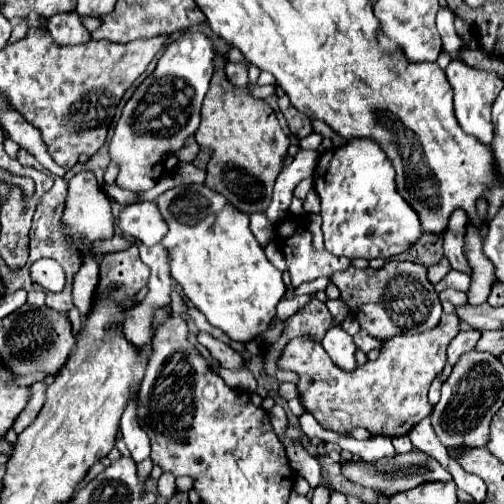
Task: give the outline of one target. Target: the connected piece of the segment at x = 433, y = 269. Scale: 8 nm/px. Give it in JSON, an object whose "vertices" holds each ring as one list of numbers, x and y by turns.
{"vertices":[[443,257,437,265,431,265,431,267,429,267,429,281,435,285,435,283,441,281,449,271,451,271,451,265,449,265,449,261]]}

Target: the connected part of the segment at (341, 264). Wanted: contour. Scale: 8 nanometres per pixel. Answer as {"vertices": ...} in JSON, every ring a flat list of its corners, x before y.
{"vertices":[[289,215,277,225,277,243,285,255,287,269,291,271,291,285,299,287,301,283,315,281,317,277,331,279,333,273,345,271,351,261,345,257,335,257,327,251,317,253,311,247,311,233,301,225,295,215]]}

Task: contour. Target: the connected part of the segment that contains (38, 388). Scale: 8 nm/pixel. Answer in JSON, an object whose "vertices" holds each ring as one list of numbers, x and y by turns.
{"vertices":[[33,383,29,385,29,401,25,405,25,411,21,411,21,415,15,419,13,423,13,431,19,435,39,413,39,409,43,407,43,393,45,393,45,383]]}

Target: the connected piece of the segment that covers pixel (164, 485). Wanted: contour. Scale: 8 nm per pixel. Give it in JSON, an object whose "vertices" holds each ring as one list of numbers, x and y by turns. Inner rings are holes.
{"vertices":[[163,473,161,479,159,479,159,485,157,485,157,491,159,491,159,495,161,495,163,499,171,499,173,493,177,491,177,489,175,489,175,477,169,475,169,473]]}

